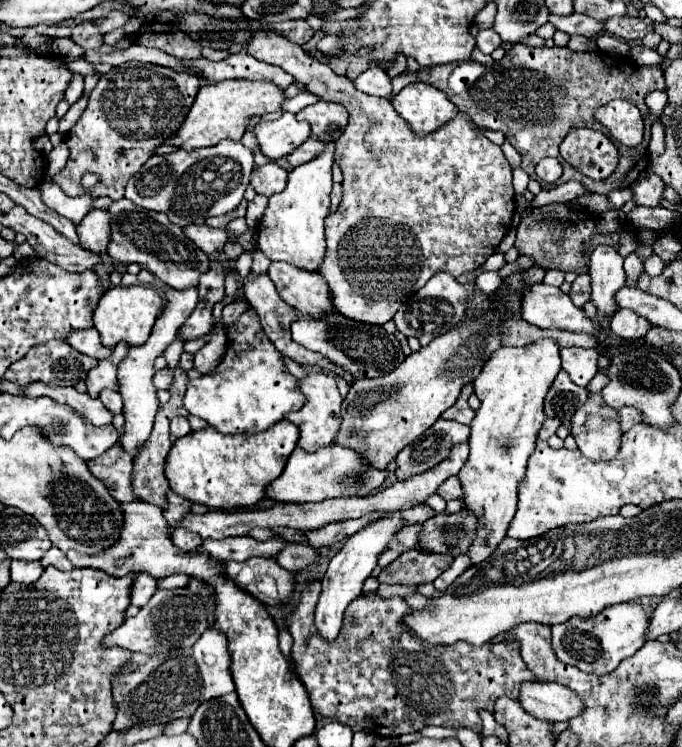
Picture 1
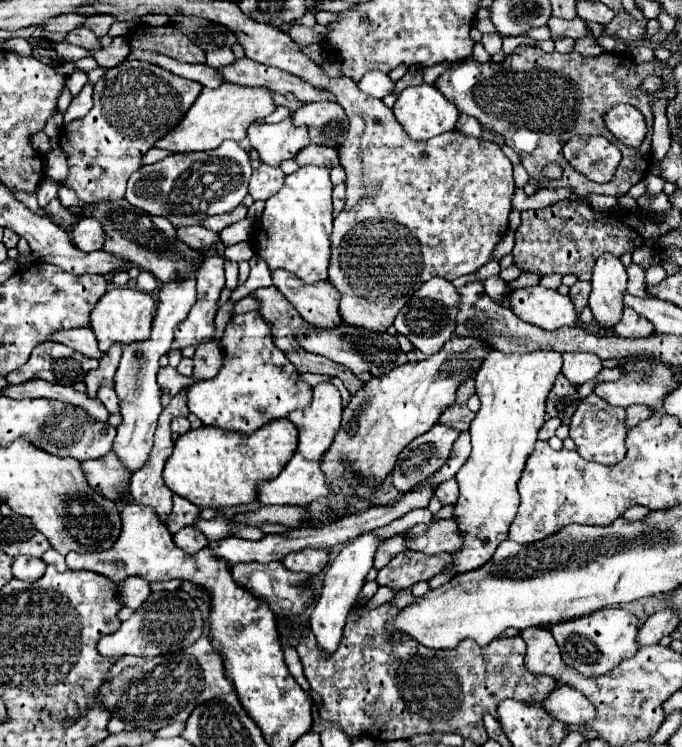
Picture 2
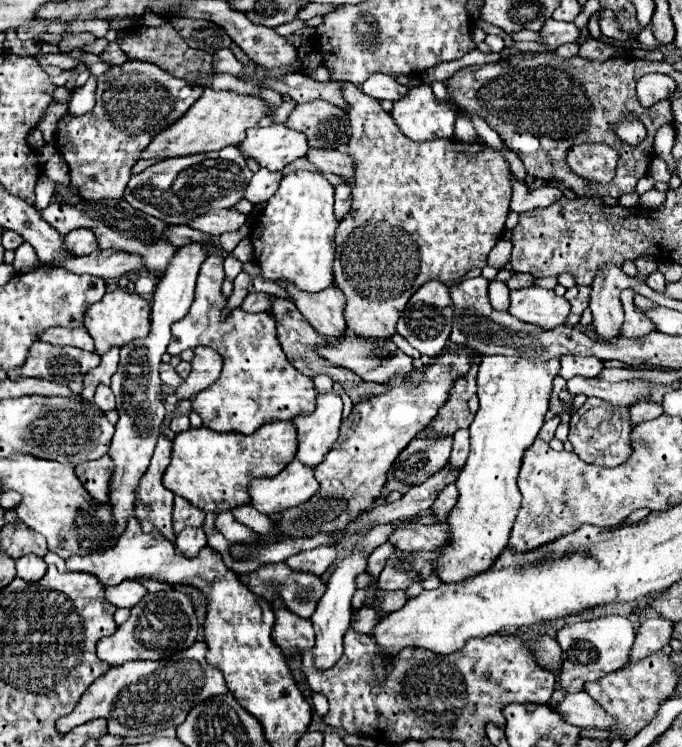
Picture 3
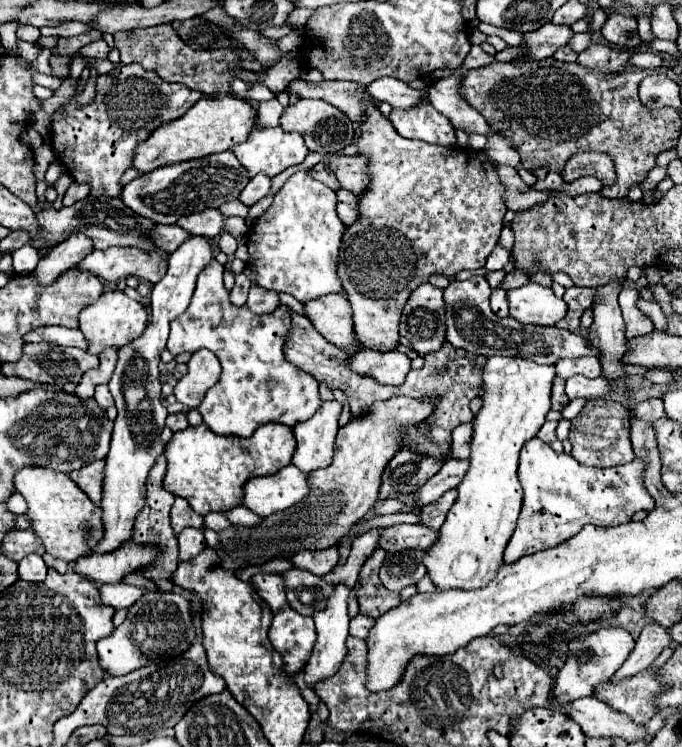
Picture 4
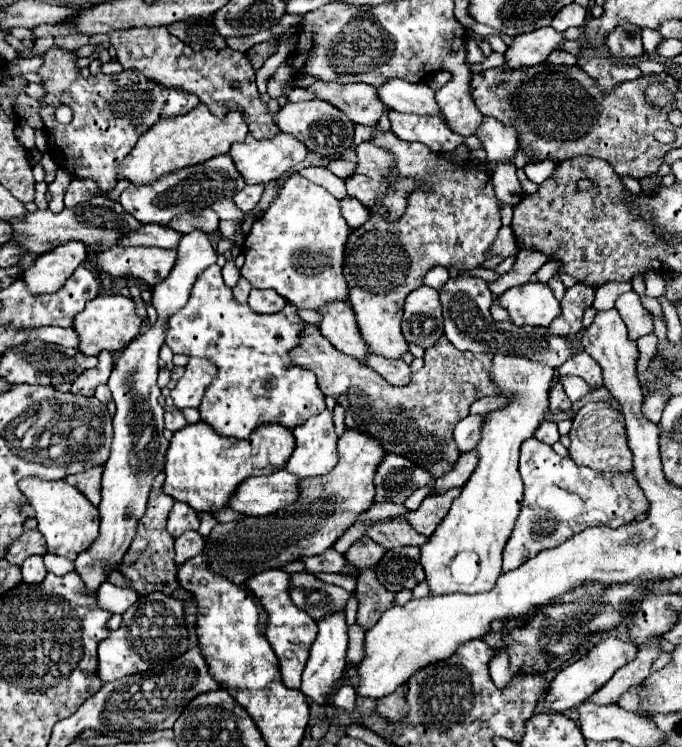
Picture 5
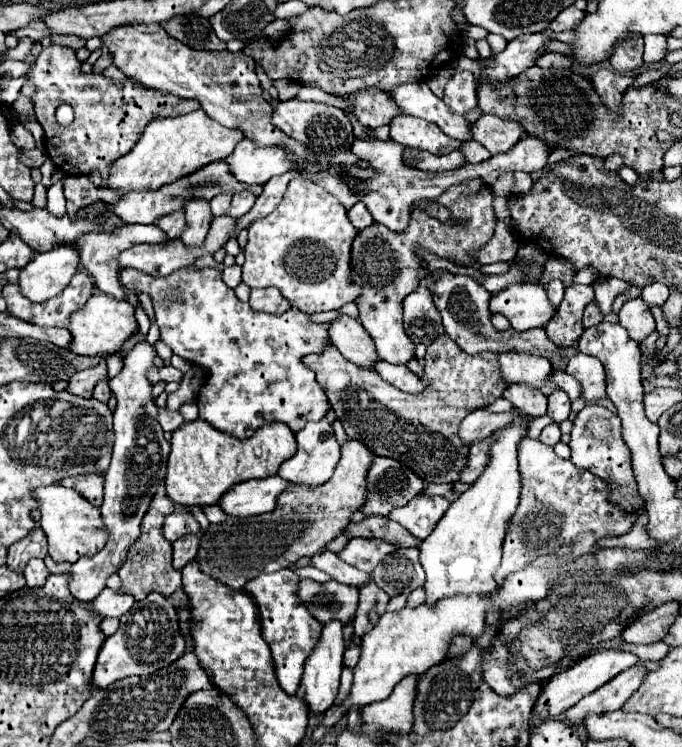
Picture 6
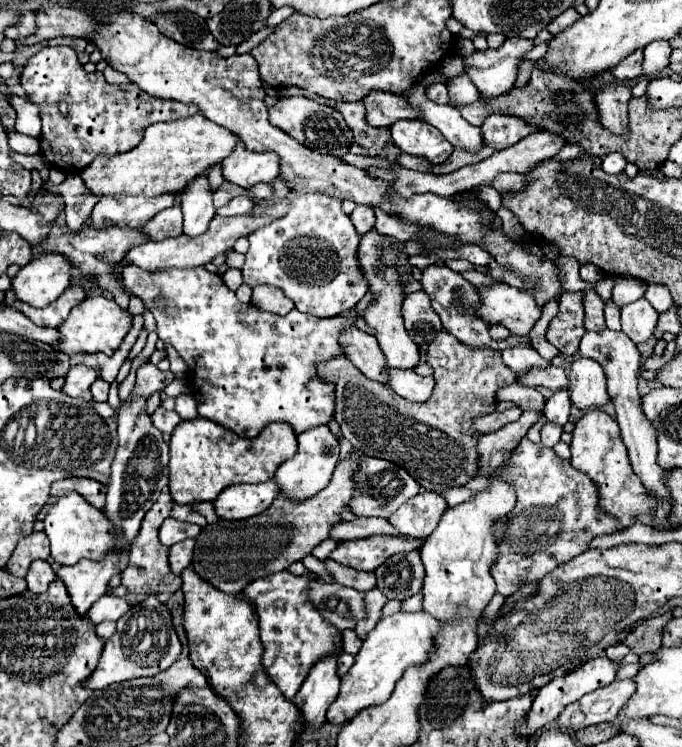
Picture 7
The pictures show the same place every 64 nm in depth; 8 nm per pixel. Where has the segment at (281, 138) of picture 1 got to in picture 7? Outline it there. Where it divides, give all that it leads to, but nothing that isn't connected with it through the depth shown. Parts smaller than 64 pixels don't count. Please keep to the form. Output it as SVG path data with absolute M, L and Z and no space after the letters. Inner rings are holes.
M242 142L222 160L222 170L228 182L242 188L258 182L272 182L280 174L280 156L274 152L252 152Z

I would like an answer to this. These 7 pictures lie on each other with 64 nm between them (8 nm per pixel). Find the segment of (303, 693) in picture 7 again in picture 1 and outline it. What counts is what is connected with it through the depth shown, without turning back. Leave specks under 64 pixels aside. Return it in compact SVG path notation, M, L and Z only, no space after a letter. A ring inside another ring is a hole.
M392 512L390 516L382 516L378 520L372 520L362 530L348 536L344 540L342 548L338 550L338 554L330 560L330 566L322 578L322 594L320 594L320 600L316 604L316 616L314 616L316 628L320 630L320 634L326 640L332 640L338 636L344 608L352 602L352 598L360 596L364 580L372 574L372 570L378 564L378 556L386 550L390 540L404 528L404 524L406 522L402 518L402 512Z

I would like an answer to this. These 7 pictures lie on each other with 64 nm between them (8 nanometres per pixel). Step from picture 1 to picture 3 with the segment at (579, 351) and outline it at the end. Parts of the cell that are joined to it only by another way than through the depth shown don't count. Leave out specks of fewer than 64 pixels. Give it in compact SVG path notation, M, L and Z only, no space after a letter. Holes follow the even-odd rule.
M562 356L560 358L560 376L564 380L570 380L574 376L582 376L582 378L596 378L600 374L602 360L598 360L596 356Z

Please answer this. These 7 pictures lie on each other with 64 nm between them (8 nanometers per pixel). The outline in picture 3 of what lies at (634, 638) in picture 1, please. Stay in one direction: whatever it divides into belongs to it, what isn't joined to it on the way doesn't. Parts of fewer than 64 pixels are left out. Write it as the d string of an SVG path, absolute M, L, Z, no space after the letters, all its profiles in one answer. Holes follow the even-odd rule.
M608 614L608 616L594 618L594 620L568 624L556 632L556 640L558 640L560 648L564 650L564 654L562 654L564 666L558 676L560 686L566 692L578 692L578 690L582 690L586 680L598 680L610 672L622 668L628 662L632 642L634 642L634 624L626 616Z

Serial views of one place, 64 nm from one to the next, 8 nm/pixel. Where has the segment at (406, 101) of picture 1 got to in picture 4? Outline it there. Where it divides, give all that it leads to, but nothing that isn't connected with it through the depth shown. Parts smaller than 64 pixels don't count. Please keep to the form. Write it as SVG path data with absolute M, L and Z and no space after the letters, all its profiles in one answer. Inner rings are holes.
M428 96L420 98L420 102L408 110L394 108L388 118L398 130L398 134L404 138L424 140L430 144L456 146L456 134L452 122L432 106Z

